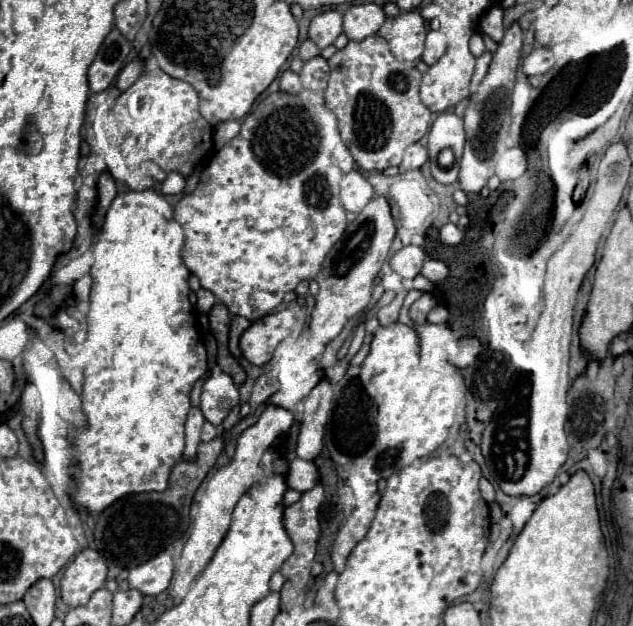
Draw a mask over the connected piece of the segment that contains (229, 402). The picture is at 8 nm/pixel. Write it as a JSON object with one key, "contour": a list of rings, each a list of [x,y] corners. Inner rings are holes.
{"contour":[[[227,373],[211,375],[203,383],[201,411],[205,419],[213,425],[221,425],[227,413],[240,402],[238,386]]]}

